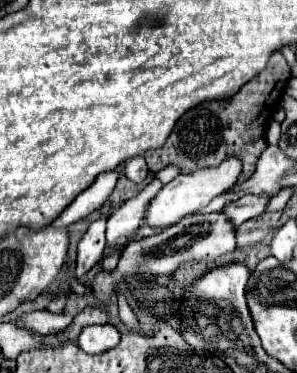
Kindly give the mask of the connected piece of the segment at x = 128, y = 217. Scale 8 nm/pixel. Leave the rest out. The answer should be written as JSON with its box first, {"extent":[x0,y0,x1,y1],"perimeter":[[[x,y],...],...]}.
{"extent":[107,179,163,245],"perimeter":[[[153,179],[135,199],[127,201],[107,219],[107,243],[109,245],[113,245],[123,235],[135,233],[137,227],[143,225],[143,211],[147,209],[147,203],[159,193],[161,187],[163,183],[159,179]]]}

